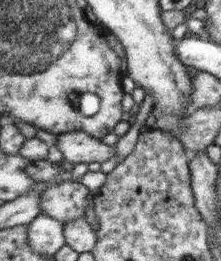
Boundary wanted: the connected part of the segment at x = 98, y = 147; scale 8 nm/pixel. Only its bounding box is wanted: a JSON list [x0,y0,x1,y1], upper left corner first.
[55,131,114,166]

